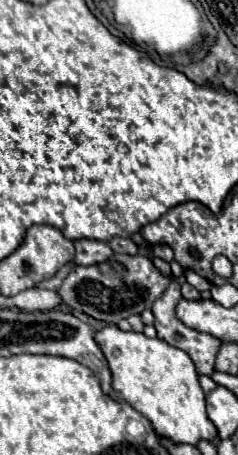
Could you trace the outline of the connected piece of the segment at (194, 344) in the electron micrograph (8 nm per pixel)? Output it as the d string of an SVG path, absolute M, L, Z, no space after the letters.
M172 280L172 284L168 286L168 290L164 292L164 296L160 300L156 300L156 304L152 306L152 314L156 318L154 320L154 328L158 332L158 338L164 340L164 342L168 342L170 346L176 346L176 348L184 350L192 358L192 362L196 364L196 372L198 374L212 376L214 364L216 364L216 354L218 354L218 350L222 346L222 340L216 338L216 336L212 336L212 334L204 334L204 332L198 332L194 328L184 326L184 322L176 316L176 306L178 306L180 298L182 298L182 294L180 294L180 282Z

